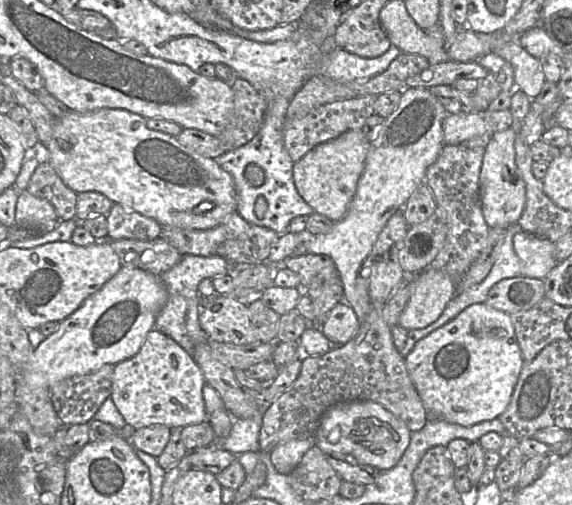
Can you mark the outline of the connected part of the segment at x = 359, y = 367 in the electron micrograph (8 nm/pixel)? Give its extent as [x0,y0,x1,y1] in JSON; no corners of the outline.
[259,303,428,452]

